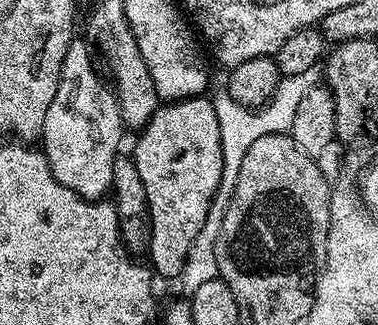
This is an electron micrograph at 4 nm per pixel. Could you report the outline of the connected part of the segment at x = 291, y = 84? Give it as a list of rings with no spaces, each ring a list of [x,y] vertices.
[[[322,65],[309,68],[306,72],[300,72],[298,76],[280,77],[277,92],[266,106],[261,106],[257,110],[250,110],[237,104],[237,100],[233,100],[226,89],[219,88],[219,91],[213,94],[215,111],[217,112],[217,128],[221,128],[223,171],[221,172],[219,190],[209,208],[209,216],[205,216],[205,225],[201,227],[201,232],[197,232],[197,240],[193,240],[193,248],[189,248],[189,260],[185,260],[185,268],[181,275],[184,291],[196,290],[201,288],[201,284],[219,277],[217,252],[215,251],[217,236],[221,232],[221,220],[225,216],[225,208],[229,204],[231,193],[237,184],[237,174],[241,172],[241,160],[245,160],[245,152],[249,152],[249,147],[256,140],[261,140],[261,136],[288,133],[293,124],[293,116],[297,116],[297,104],[301,104],[301,99],[309,93],[309,88],[320,85],[324,78],[325,70]]]

